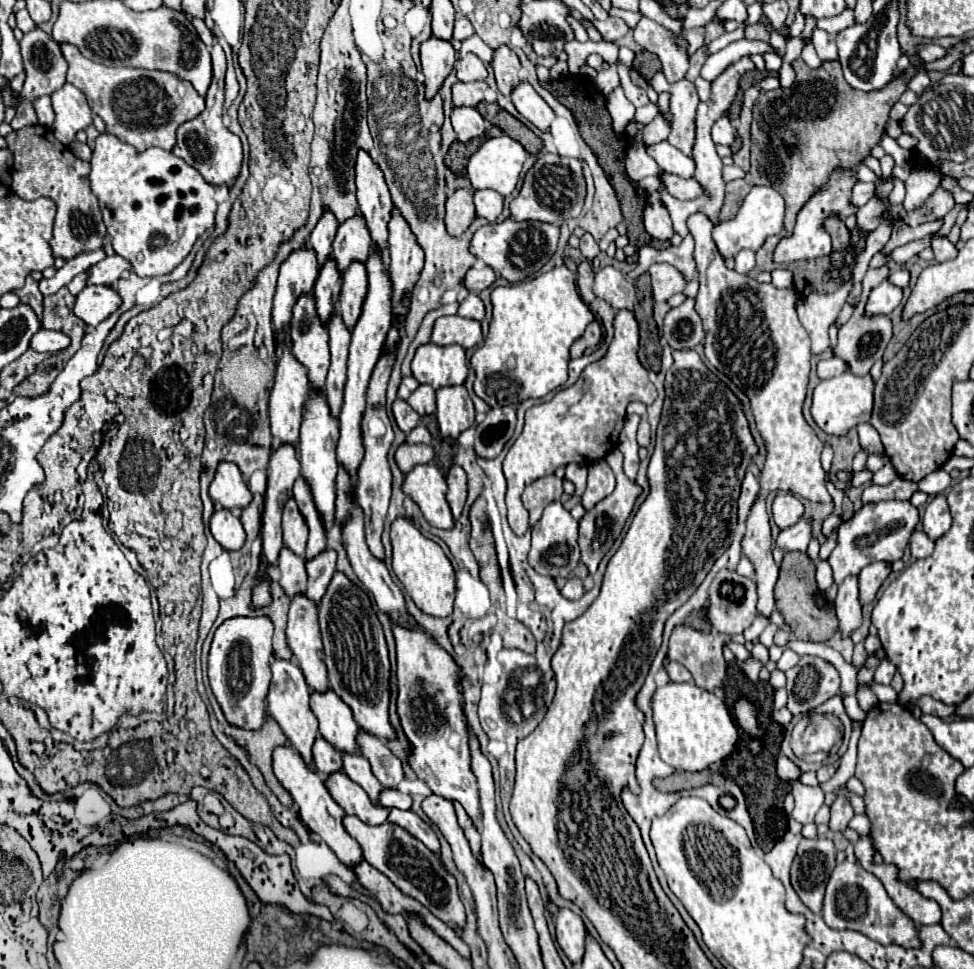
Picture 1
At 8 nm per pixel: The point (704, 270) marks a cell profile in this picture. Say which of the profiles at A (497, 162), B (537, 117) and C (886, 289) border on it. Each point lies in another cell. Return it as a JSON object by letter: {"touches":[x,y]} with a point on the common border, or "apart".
{"A":"apart","B":"apart","C":"apart"}

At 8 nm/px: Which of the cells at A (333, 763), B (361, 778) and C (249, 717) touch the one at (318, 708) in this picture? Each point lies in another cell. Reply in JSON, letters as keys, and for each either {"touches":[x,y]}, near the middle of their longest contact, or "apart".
{"A":{"touches":[328,743]},"B":{"touches":[351,753]},"C":"apart"}

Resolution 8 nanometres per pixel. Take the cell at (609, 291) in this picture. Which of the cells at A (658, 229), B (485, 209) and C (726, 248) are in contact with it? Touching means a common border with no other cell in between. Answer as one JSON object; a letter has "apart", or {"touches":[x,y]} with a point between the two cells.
{"A":"apart","B":"apart","C":"apart"}

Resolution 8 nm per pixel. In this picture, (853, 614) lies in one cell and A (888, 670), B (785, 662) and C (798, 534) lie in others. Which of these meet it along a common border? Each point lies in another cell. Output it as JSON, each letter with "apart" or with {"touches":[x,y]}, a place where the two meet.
{"A":"apart","B":"apart","C":"apart"}

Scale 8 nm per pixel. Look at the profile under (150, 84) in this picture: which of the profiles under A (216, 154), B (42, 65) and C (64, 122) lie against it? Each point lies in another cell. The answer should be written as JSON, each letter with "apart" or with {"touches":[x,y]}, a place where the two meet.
{"A":{"touches":[185,122]},"B":{"touches":[64,60]},"C":{"touches":[83,93]}}

